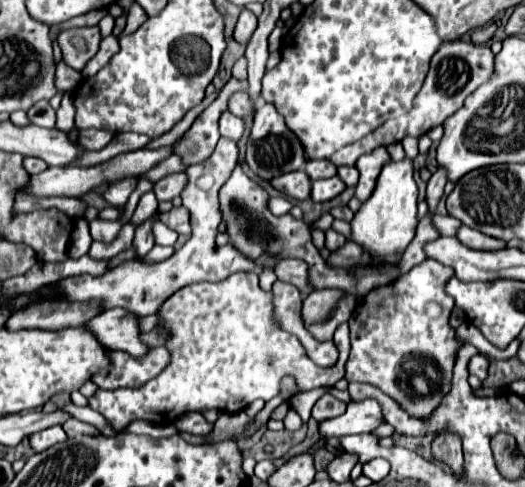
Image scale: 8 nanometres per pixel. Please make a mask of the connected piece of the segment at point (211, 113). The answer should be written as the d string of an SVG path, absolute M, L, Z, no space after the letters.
M231 77L225 83L225 87L219 91L217 99L195 119L195 123L183 135L183 139L177 141L175 153L179 153L187 165L201 163L201 161L205 161L213 153L213 147L219 141L219 127L217 127L217 123L219 123L221 113L229 105L229 95L233 95L237 91L247 91L247 87L249 87L247 79L241 81L241 79Z

